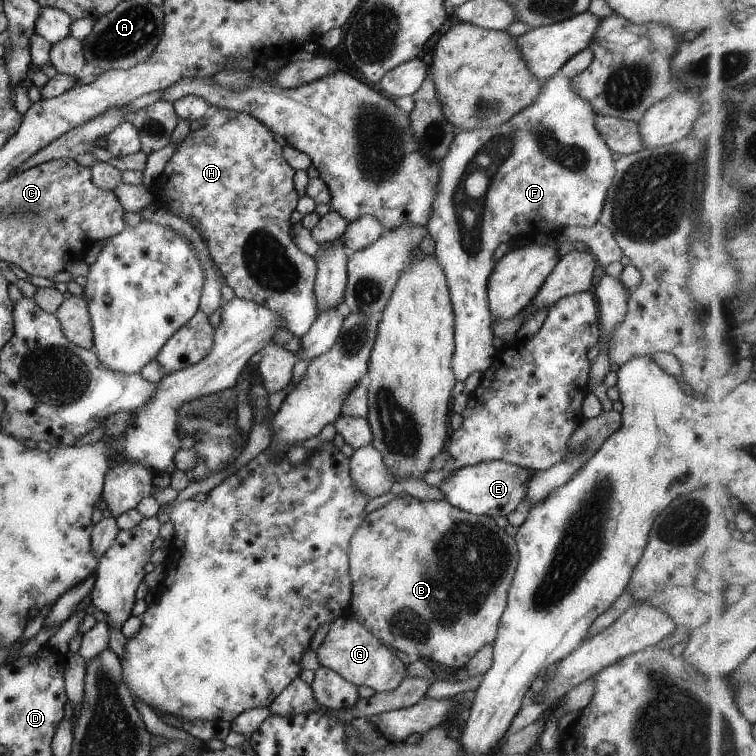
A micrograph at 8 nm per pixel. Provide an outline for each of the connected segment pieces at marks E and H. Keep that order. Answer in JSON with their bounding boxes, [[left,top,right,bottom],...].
[[437,460,530,519],[149,109,318,339]]

